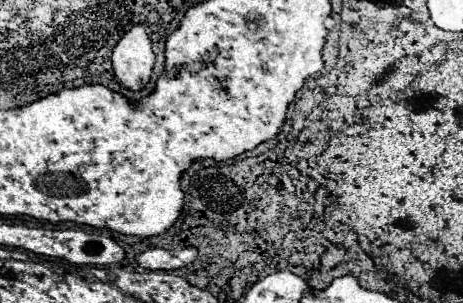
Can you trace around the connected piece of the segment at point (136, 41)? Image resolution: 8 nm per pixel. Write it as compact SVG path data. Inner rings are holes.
M134 26L124 38L116 44L112 54L112 68L114 78L120 86L132 92L140 92L152 74L154 66L154 52L150 36L146 34L144 26Z

